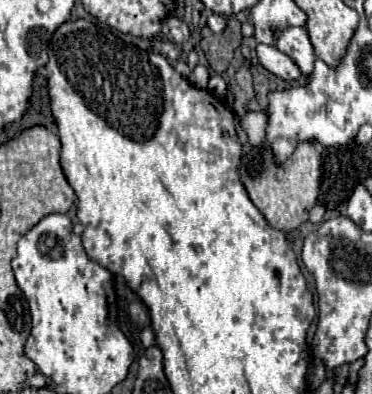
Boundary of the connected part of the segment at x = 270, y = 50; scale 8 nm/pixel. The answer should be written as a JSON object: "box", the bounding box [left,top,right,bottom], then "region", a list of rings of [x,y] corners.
{"box":[257,44,301,82],"region":[[[257,44],[257,58],[265,70],[269,70],[271,74],[275,74],[281,80],[293,82],[301,76],[301,70],[297,68],[297,64],[287,54],[283,54],[281,50],[273,46]]]}

